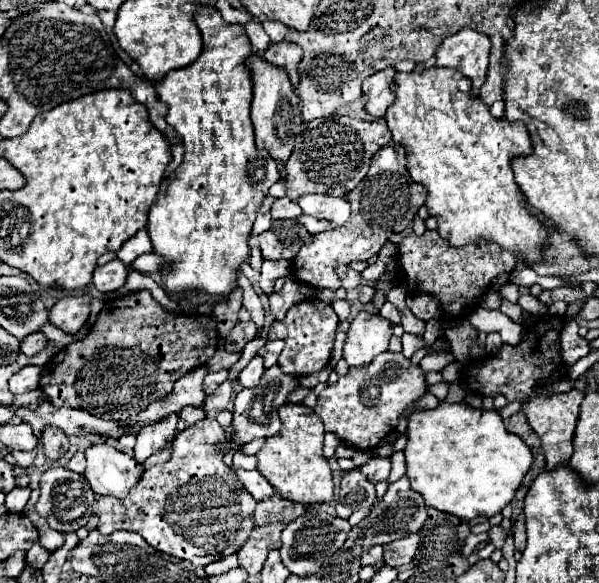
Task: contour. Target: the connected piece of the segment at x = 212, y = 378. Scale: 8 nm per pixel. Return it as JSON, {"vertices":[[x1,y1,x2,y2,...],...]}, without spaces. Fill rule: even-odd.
{"vertices":[[226,369,216,371,216,373,208,373,206,379,204,379,204,391,206,391,206,395,212,395,220,387,220,383,226,381,226,375,228,375]]}

